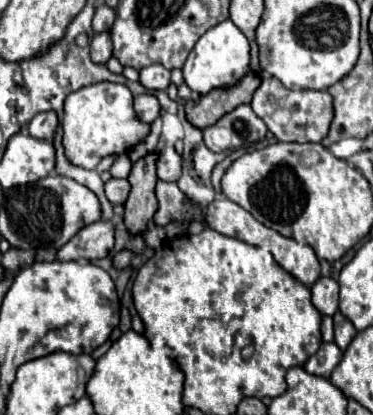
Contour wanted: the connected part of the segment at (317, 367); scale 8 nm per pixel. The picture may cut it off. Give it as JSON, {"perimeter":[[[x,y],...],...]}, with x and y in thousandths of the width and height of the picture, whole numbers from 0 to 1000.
{"perimeter":[[[898,824],[887,829],[861,829],[855,848],[845,848],[823,872],[818,872],[818,892],[839,906],[861,906],[861,911],[882,911],[893,887],[909,877],[920,848],[903,839]]]}

